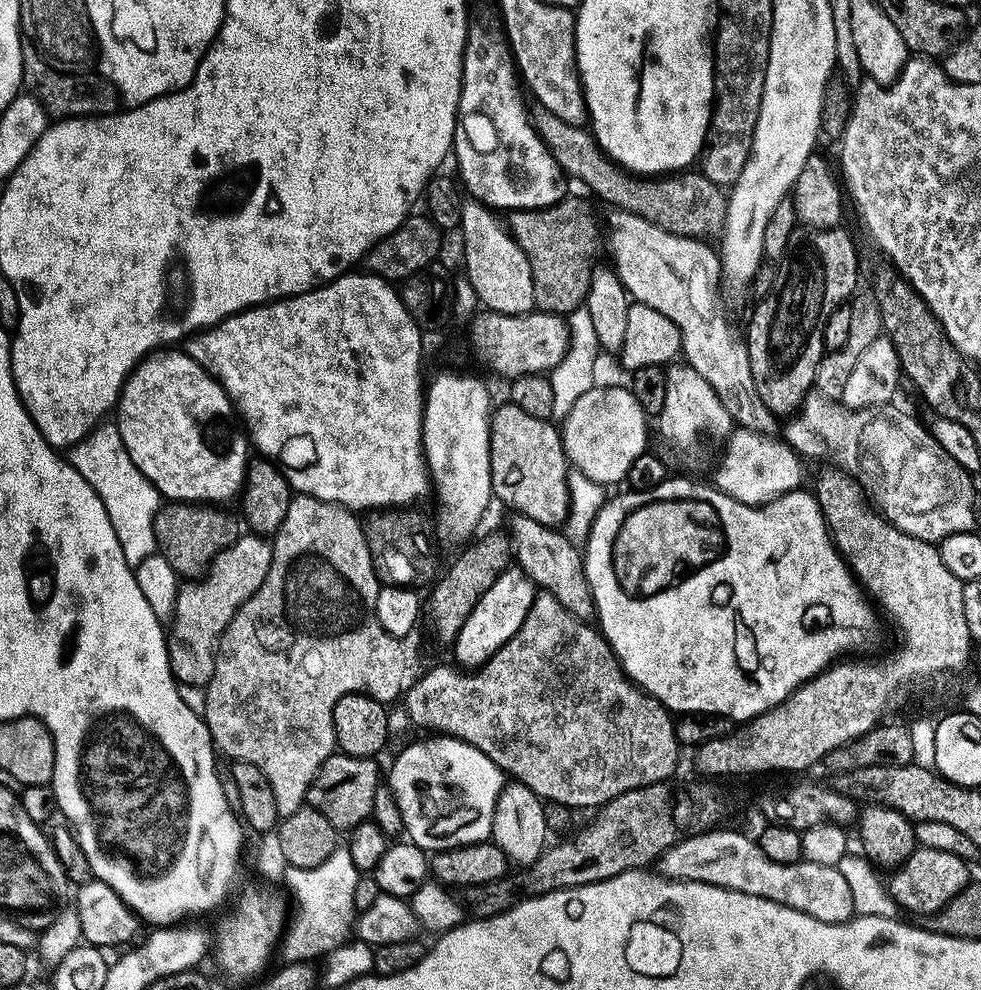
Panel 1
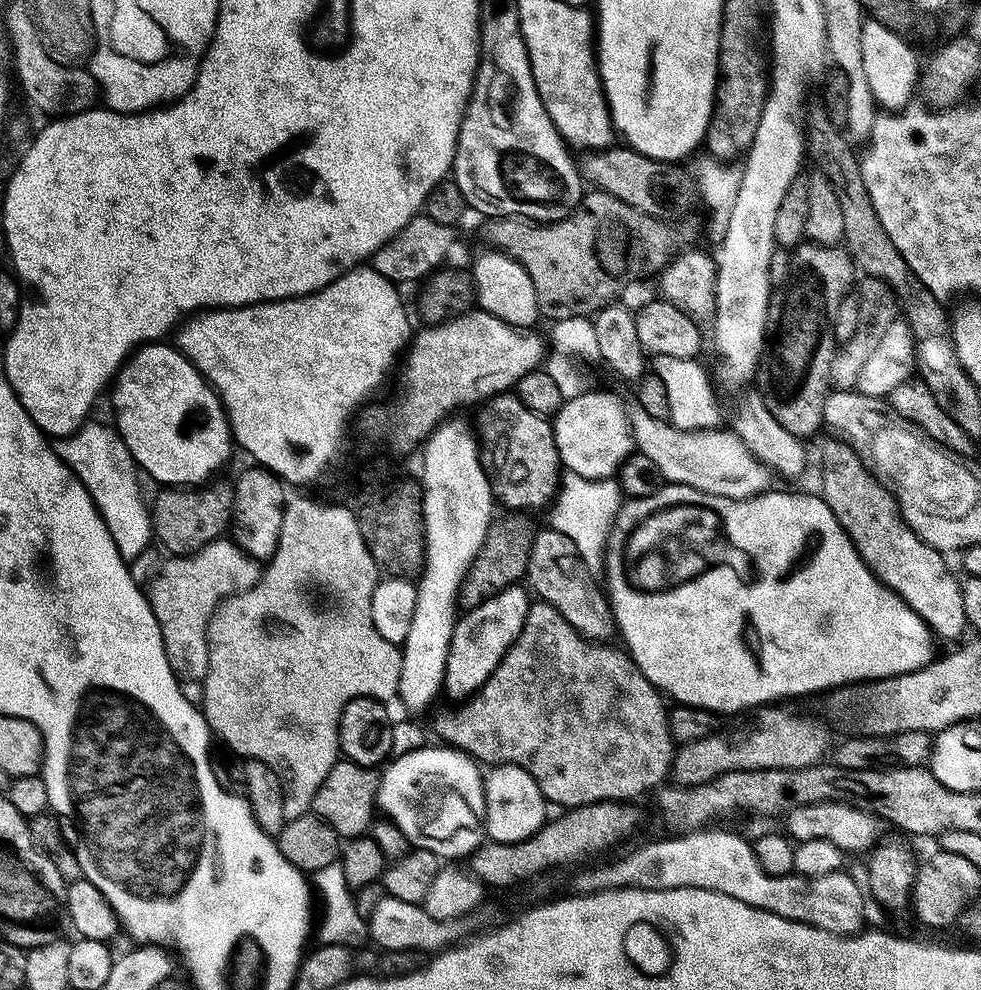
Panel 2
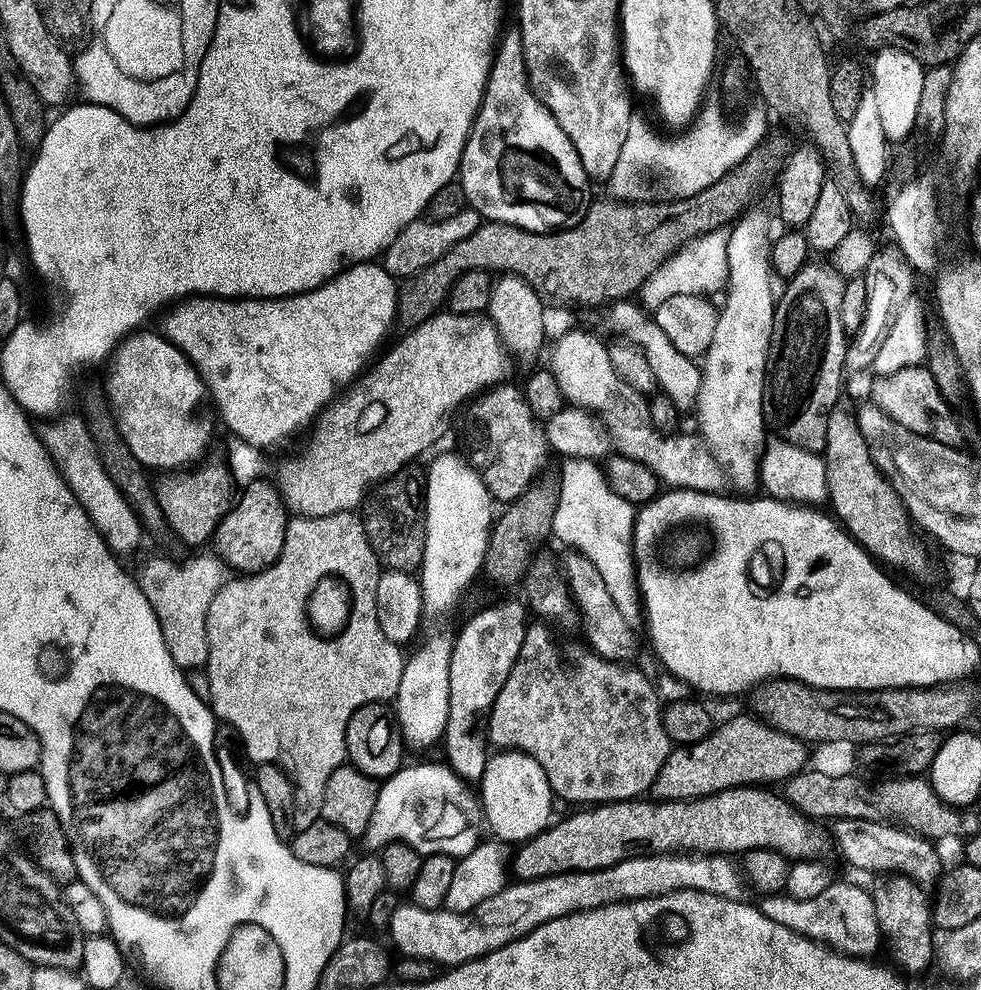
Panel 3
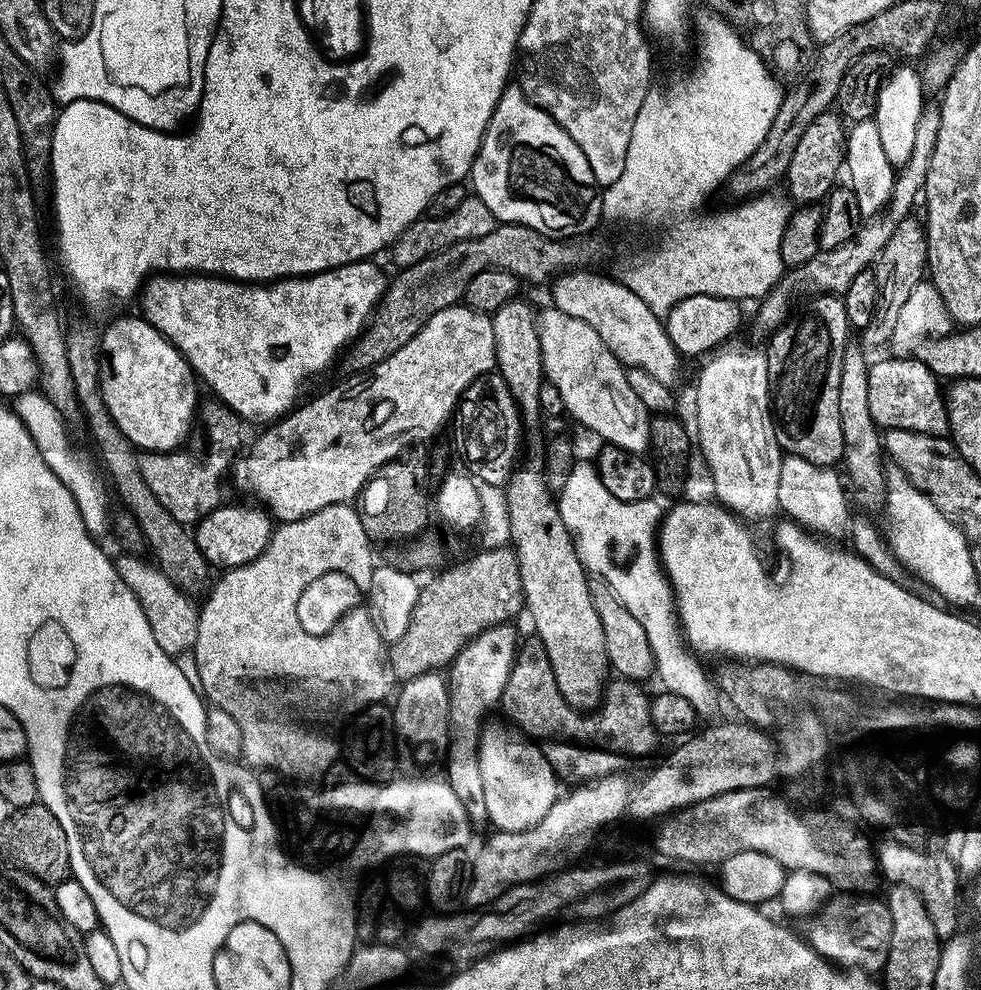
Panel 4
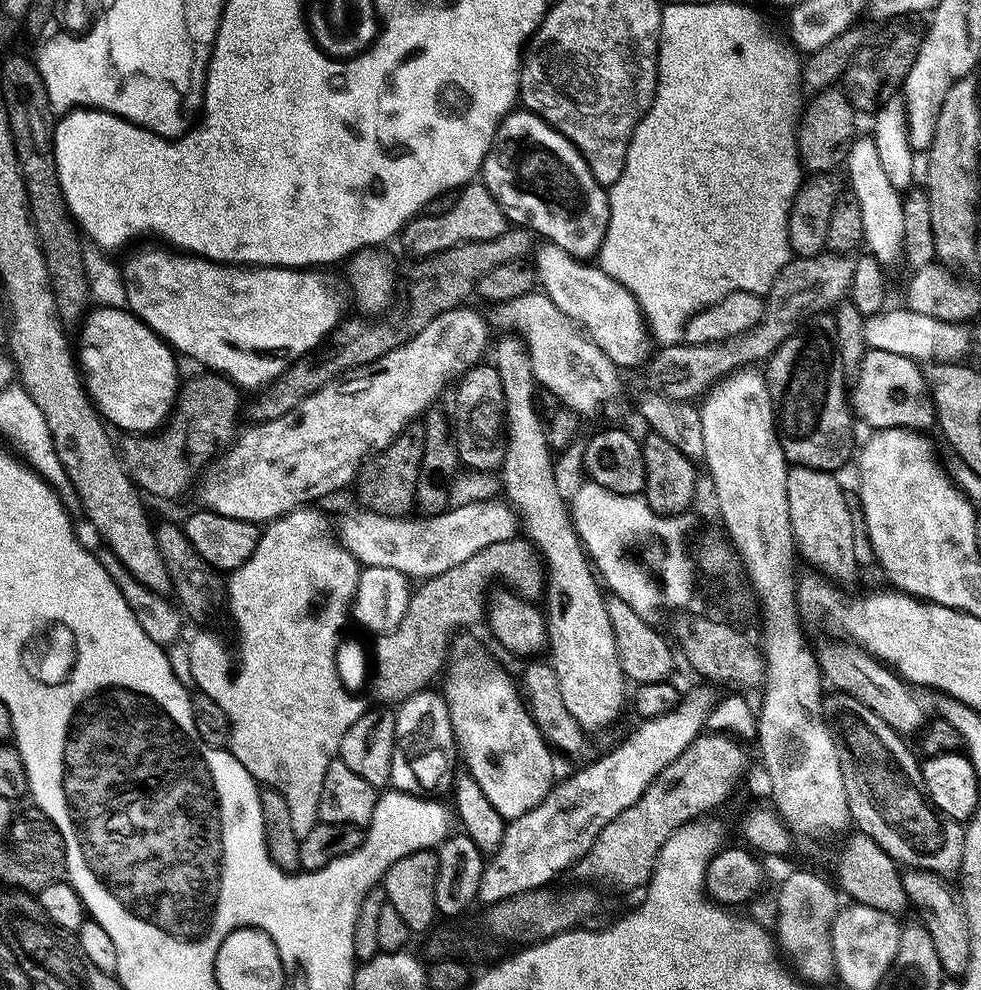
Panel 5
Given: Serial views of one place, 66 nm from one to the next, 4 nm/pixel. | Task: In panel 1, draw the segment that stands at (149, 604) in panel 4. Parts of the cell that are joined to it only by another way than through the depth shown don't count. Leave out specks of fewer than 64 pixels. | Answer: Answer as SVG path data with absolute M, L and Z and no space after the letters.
M241 534L225 552L212 559L203 576L179 585L167 642L172 674L183 687L207 689L214 674L220 638L234 614L266 582L271 561L271 539L260 534Z

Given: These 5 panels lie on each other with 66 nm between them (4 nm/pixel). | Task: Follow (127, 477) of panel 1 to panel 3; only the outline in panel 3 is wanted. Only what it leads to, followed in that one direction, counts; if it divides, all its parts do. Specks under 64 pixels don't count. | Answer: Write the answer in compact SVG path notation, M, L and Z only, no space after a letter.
M76 416L70 417L69 420L49 419L45 423L48 425L45 426L44 432L42 428L44 448L49 458L56 463L56 469L60 471L60 477L67 482L72 495L78 498L78 502L86 510L90 522L96 527L106 546L117 557L125 558L124 556L130 555L140 544L140 519L120 492L118 485L107 474L86 420Z

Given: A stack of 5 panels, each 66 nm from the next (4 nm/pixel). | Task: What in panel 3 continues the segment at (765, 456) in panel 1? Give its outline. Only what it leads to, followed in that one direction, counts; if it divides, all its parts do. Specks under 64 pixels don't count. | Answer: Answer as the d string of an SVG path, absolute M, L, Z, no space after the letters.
M588 332L562 333L552 348L550 371L558 382L565 401L569 405L595 413L599 423L606 429L615 451L645 464L661 485L669 489L689 488L695 492L725 491L724 471L699 435L665 434L652 425L648 400L626 386L626 382L622 382L618 374L614 374L605 341L600 341Z

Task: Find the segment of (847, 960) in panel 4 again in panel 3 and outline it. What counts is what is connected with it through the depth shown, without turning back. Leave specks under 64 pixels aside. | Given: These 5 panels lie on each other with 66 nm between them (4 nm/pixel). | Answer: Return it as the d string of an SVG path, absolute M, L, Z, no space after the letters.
M832 882L817 897L808 899L795 899L788 894L768 894L761 900L764 901L758 904L760 915L779 924L795 926L801 933L823 942L835 951L868 958L879 944L881 947L882 933L874 902L871 895L856 884Z

